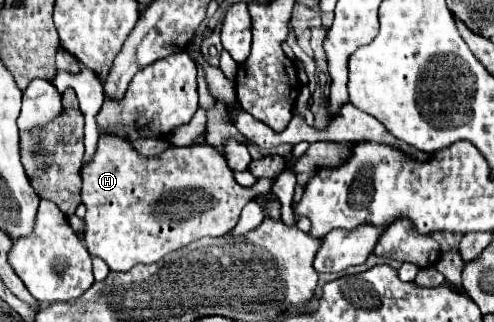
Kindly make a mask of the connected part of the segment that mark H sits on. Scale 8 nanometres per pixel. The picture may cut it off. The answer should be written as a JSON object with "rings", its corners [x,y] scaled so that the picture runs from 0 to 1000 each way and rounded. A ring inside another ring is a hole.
{"rings":[[[200,419],[188,494],[168,519],[164,624],[176,643],[172,761],[184,792],[204,798],[225,842],[261,842],[277,817],[318,817],[338,786],[379,767],[407,736],[447,736],[476,705],[488,649],[516,612],[540,606],[553,556],[520,556],[516,581],[496,587],[476,562],[472,531],[455,512],[455,481],[423,450],[395,444],[383,457],[342,457],[326,481],[294,488],[277,475],[261,438],[241,425]]]}

